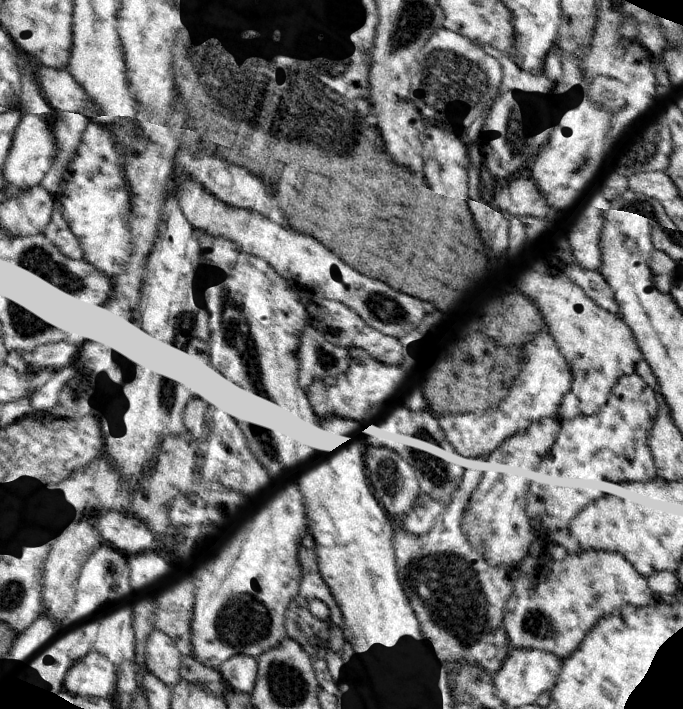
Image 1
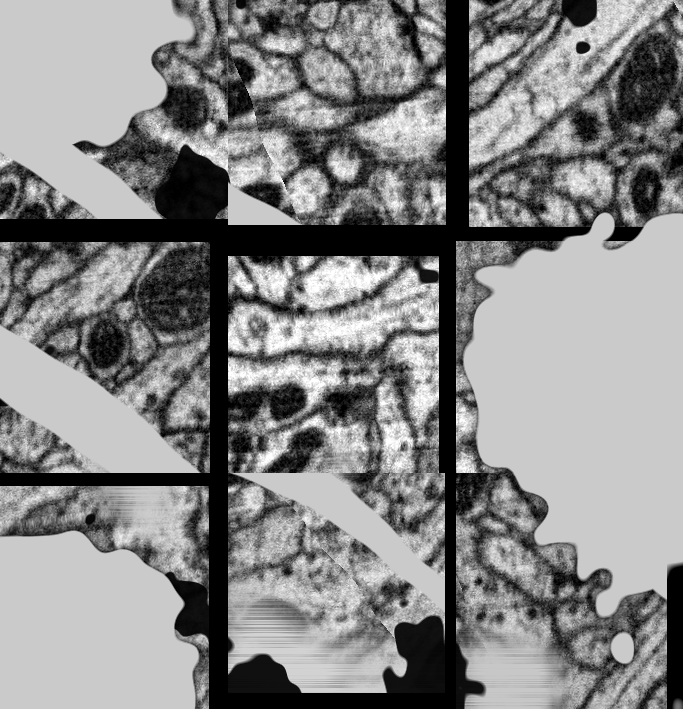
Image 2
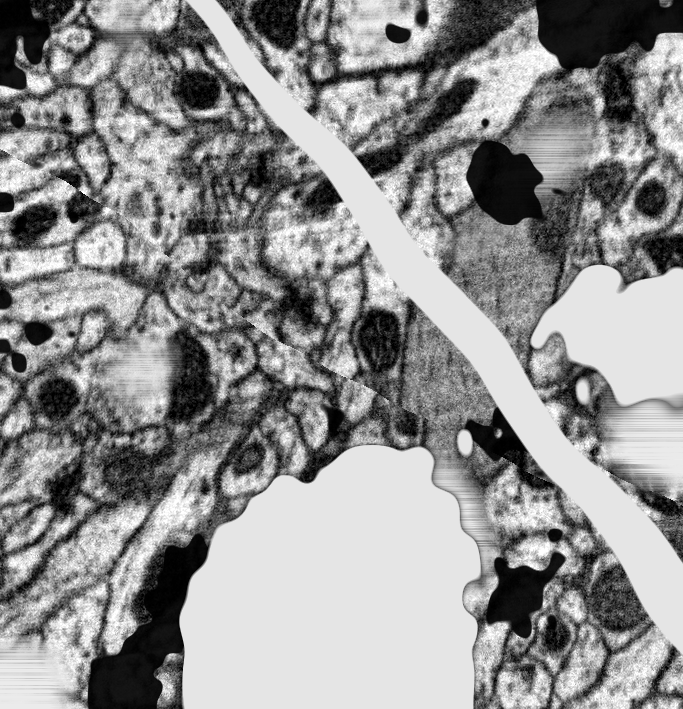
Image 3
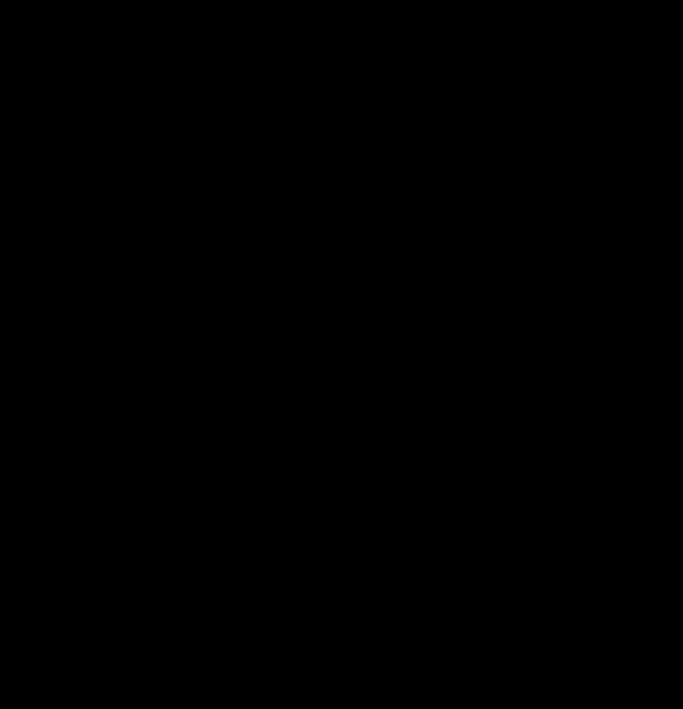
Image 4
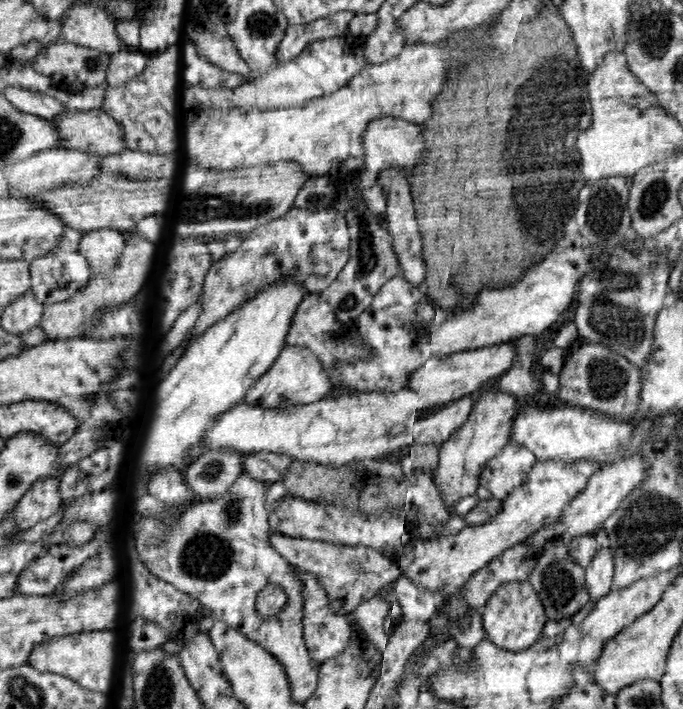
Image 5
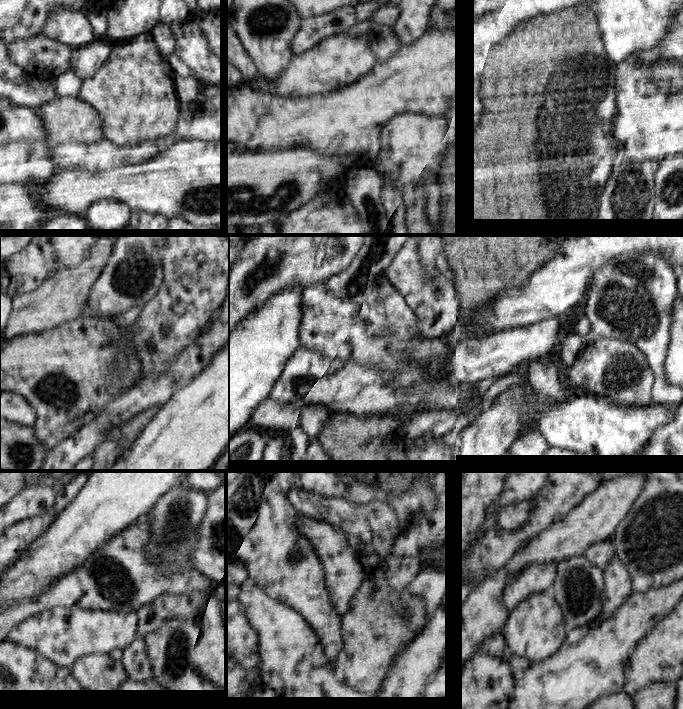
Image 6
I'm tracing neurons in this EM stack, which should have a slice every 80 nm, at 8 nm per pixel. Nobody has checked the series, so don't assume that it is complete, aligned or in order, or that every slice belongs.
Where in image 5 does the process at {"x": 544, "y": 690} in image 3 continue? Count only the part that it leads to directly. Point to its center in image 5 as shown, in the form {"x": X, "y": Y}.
{"x": 513, "y": 618}

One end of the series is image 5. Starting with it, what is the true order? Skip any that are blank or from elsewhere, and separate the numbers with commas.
5, 6, 2, 1, 3

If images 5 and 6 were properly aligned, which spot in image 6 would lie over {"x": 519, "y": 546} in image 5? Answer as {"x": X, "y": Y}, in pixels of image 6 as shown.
{"x": 540, "y": 550}

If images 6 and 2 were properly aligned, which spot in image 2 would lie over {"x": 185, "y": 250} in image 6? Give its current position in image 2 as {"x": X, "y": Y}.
{"x": 414, "y": 203}

